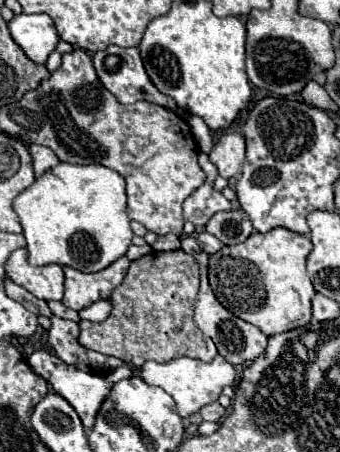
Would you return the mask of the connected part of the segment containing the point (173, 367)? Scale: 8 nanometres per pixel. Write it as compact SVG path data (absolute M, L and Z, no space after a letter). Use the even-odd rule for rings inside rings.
M215 356L213 362L201 362L195 358L175 358L167 364L159 362L145 362L139 370L139 376L153 386L163 388L177 404L177 412L181 418L189 418L193 412L199 412L205 404L217 402L225 386L233 386L235 382L235 368L223 358Z

